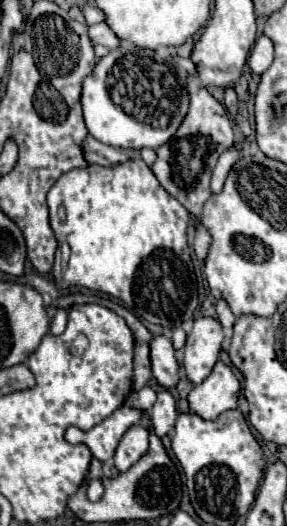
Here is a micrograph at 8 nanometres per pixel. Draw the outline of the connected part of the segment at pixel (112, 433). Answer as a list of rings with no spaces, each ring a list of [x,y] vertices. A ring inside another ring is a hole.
[[[123,405],[105,421],[95,425],[91,431],[83,432],[75,426],[70,426],[65,432],[65,439],[72,444],[84,443],[91,447],[93,457],[97,457],[99,461],[107,461],[113,457],[123,433],[139,421],[141,411]]]

